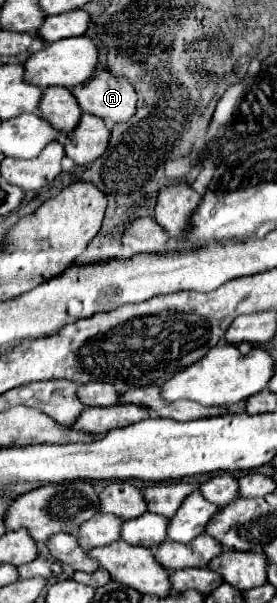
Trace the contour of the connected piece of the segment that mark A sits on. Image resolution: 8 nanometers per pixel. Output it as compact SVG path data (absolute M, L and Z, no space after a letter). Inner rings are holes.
M102 70L100 76L70 88L80 108L106 122L126 122L136 112L136 92L126 78Z

